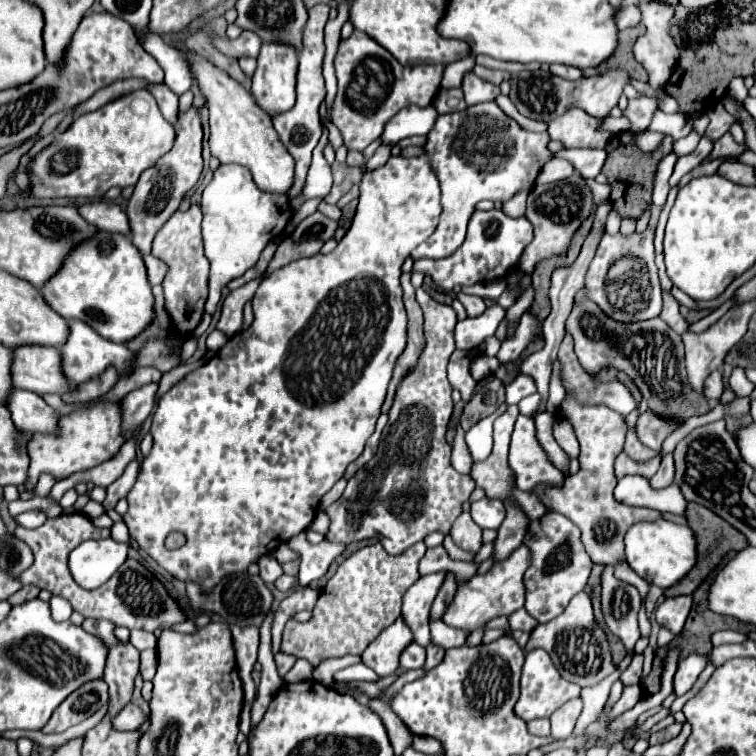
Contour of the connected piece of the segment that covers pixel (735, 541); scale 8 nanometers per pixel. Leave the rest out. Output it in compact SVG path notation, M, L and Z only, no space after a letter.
M687 502L687 524L691 526L691 530L695 532L695 540L697 540L697 560L695 560L695 566L691 568L691 574L687 574L687 578L683 578L683 582L677 582L675 586L667 588L663 594L667 598L671 596L679 596L679 594L693 594L695 588L703 582L703 578L719 564L721 556L727 554L729 550L743 550L747 546L747 540L745 536L735 530L733 526L729 526L729 522L725 522L723 518L719 518L715 512L707 510L705 506L699 506L697 502Z

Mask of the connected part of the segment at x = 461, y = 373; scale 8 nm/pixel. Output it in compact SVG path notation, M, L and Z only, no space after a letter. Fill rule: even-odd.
M481 344L479 348L471 350L471 352L463 352L463 350L455 350L451 354L451 360L447 365L447 377L451 386L457 388L463 396L463 400L469 400L473 390L475 390L475 380L471 378L471 372L469 372L469 364L471 360L475 358L475 354L483 352L485 350L485 344Z

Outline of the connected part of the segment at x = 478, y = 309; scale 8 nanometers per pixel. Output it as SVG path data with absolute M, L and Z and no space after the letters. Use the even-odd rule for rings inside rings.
M459 292L457 298L459 298L459 302L465 306L465 310L467 310L469 316L479 316L479 314L483 314L483 310L487 308L485 302L483 302L479 296L469 296L469 294Z

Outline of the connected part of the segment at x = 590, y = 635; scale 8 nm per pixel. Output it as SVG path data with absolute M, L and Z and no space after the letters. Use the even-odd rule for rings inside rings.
M587 592L575 594L571 598L569 606L563 610L563 614L559 614L557 618L553 618L547 624L539 624L531 632L531 640L525 648L525 652L533 650L533 648L543 648L551 656L559 674L565 680L579 684L581 688L601 682L607 674L615 672L615 668L617 668L617 666L613 666L613 656L609 650L607 636L593 618L593 606L591 606L591 598Z

